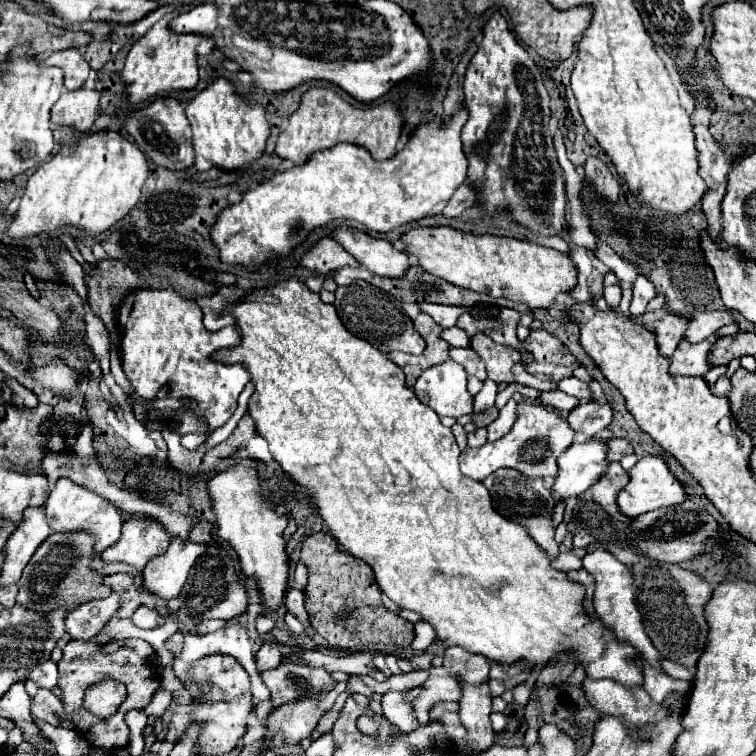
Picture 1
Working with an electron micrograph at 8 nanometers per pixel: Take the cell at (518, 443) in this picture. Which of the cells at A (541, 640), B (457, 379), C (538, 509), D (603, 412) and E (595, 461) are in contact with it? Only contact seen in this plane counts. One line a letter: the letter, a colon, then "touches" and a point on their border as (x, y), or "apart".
A: touches (465, 474)
B: apart
C: touches (516, 470)
D: touches (570, 424)
E: touches (557, 462)

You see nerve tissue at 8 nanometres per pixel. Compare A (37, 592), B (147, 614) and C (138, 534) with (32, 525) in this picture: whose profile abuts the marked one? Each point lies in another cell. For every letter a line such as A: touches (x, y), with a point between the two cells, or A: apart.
A: touches (32, 555)
B: apart
C: apart

